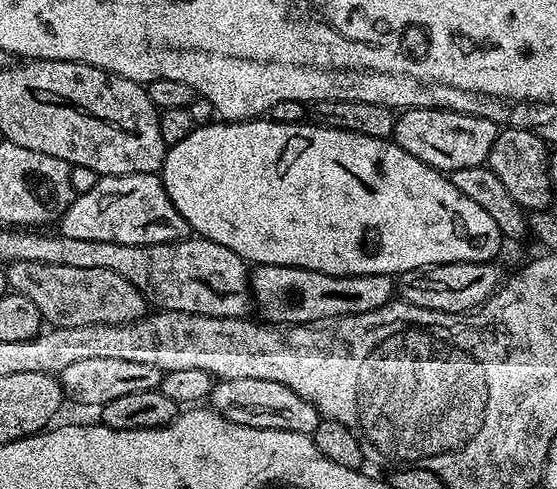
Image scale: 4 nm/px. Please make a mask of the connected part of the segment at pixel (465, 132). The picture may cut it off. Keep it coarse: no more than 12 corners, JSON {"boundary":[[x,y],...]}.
{"boundary":[[438,107],[398,112],[393,141],[433,170],[484,166],[499,132]]}

